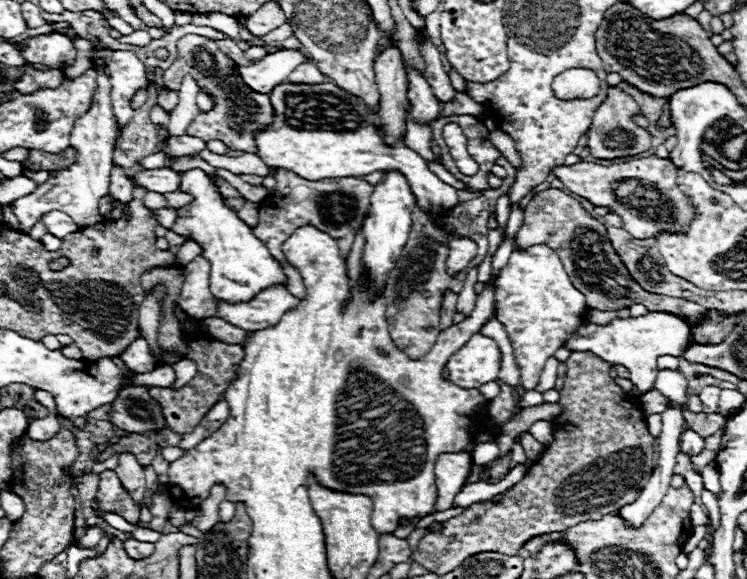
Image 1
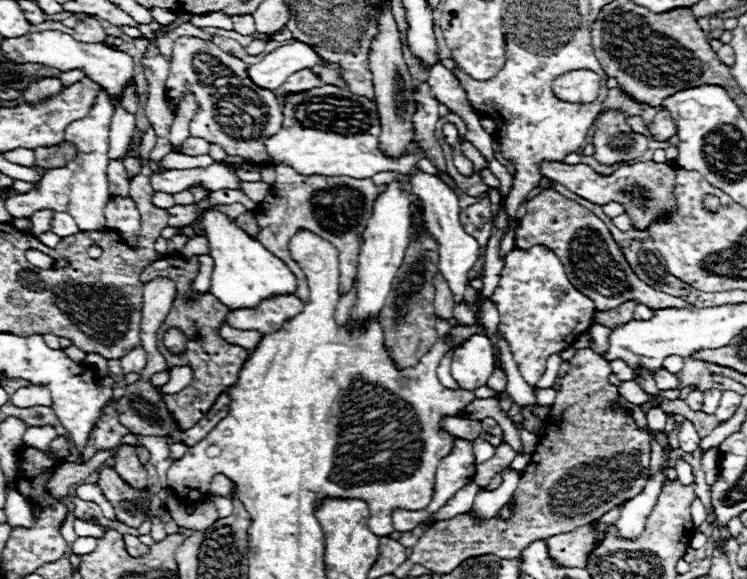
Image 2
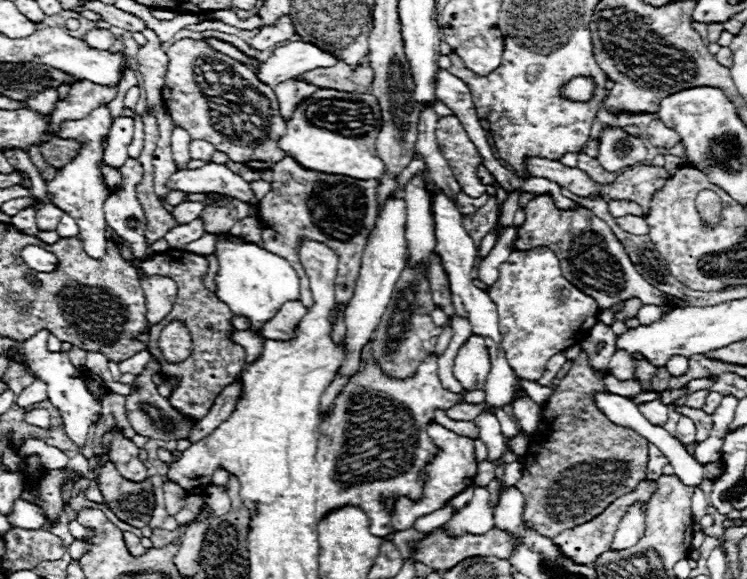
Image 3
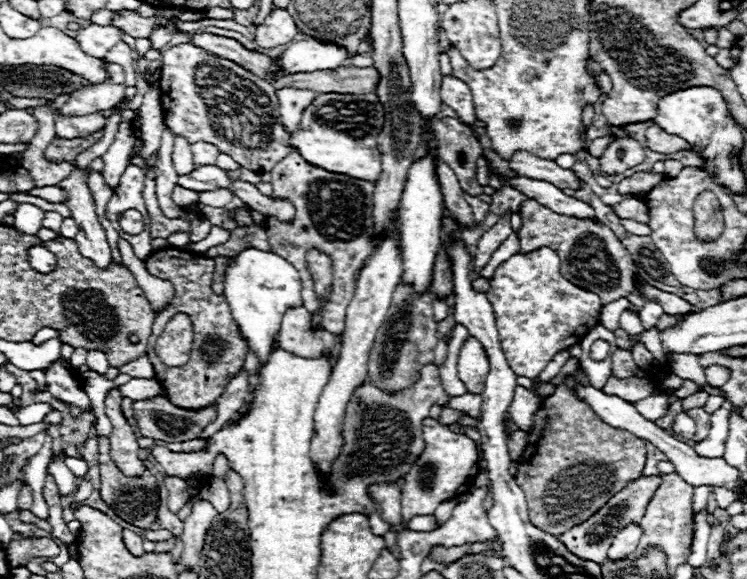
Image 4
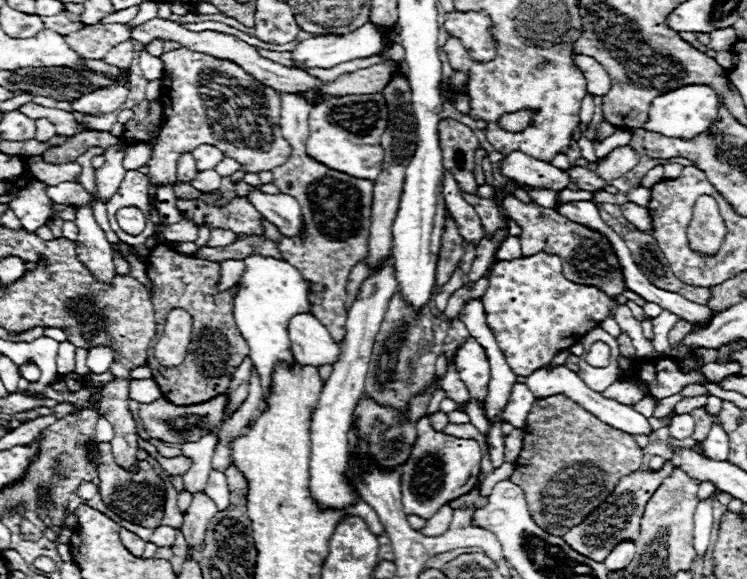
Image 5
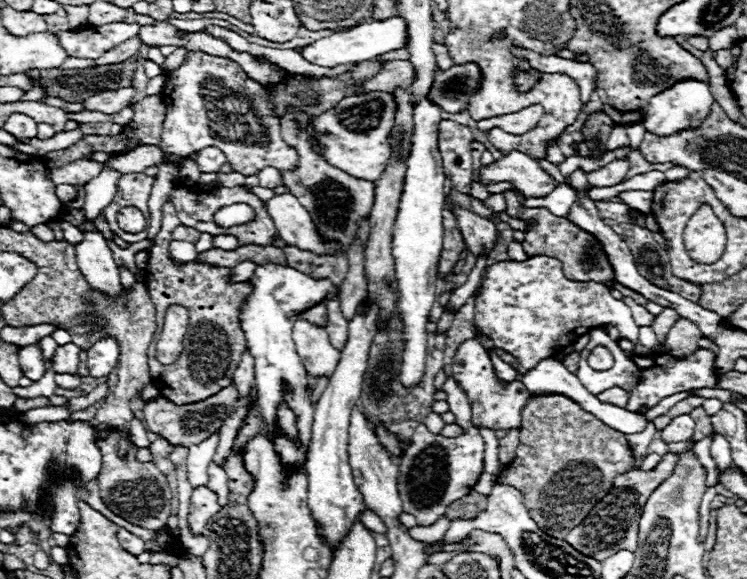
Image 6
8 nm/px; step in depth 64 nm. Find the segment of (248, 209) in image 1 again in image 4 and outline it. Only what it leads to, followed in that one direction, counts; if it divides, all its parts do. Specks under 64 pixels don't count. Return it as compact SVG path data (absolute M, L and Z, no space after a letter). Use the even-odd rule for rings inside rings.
M258 224L252 226L244 226L244 228L234 228L230 230L230 238L228 242L224 242L222 246L210 248L204 256L206 258L214 258L214 256L232 256L244 248L258 248L264 252L270 252L270 244L268 244L268 236L266 230Z

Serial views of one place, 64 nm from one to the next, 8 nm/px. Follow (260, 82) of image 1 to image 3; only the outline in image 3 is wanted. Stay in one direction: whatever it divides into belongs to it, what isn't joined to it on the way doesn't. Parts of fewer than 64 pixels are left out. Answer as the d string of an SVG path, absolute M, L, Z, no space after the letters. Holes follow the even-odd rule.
M296 40L276 48L272 56L256 68L256 78L260 78L260 82L268 82L268 86L274 88L288 78L300 76L320 66L334 66L336 62L338 60L332 54L322 52L310 42Z

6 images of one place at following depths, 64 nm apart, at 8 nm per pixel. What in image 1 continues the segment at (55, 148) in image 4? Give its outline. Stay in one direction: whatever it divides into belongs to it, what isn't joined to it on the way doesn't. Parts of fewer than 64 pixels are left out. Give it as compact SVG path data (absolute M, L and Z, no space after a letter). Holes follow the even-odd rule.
M68 148L60 154L48 154L42 150L28 150L28 160L22 162L24 170L40 172L40 170L64 170L76 162L76 150Z

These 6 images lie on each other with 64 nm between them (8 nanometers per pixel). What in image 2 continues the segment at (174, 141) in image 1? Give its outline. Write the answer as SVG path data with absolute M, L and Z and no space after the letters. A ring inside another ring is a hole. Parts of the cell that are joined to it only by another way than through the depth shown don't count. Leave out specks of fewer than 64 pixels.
M188 138L182 146L180 146L180 152L182 154L188 154L188 156L198 156L198 154L208 154L208 148L210 148L210 142L202 140L202 138Z

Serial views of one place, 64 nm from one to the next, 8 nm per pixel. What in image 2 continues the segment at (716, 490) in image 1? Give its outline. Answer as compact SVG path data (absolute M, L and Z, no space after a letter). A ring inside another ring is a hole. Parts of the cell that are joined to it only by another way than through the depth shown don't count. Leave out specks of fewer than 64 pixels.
M718 448L714 450L701 450L701 470L705 474L705 479L709 485L713 485L717 481L719 474L719 458L720 451Z

